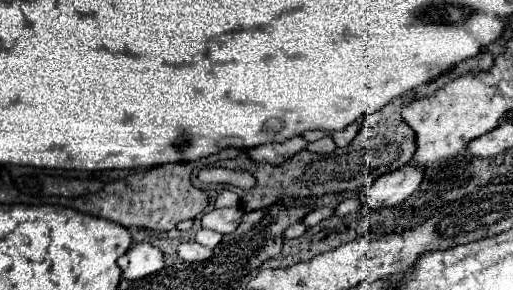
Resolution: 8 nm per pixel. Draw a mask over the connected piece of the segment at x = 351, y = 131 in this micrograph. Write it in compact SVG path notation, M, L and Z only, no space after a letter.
M351 123L351 125L347 125L343 131L333 131L331 137L333 137L333 141L337 143L337 147L347 147L347 145L357 137L359 129L361 129L359 123Z

